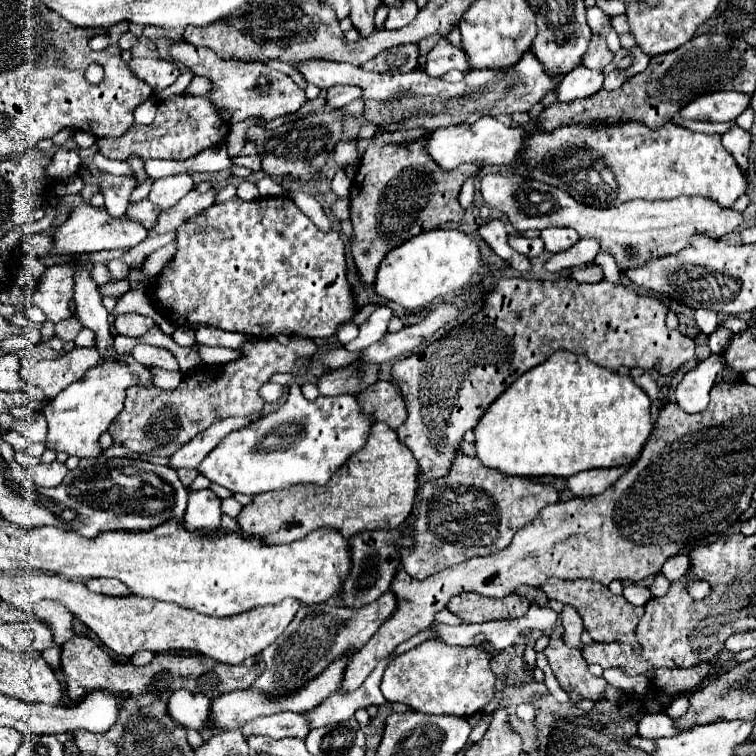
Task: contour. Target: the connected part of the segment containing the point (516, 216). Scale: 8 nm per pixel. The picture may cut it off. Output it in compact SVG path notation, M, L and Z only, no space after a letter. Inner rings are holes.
M485 175L481 179L481 193L485 203L507 213L511 225L521 233L529 229L541 231L547 227L573 227L581 239L597 239L601 243L601 253L611 253L621 271L643 267L653 259L673 255L685 249L693 235L721 237L743 223L743 213L721 207L717 201L705 197L677 197L669 201L635 199L613 209L595 209L577 203L557 187L523 175Z

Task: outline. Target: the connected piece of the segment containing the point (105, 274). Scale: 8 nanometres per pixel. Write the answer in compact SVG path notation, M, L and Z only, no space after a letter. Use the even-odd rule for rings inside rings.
M95 263L93 265L93 280L97 285L102 285L107 283L111 277L109 277L109 269L105 263Z

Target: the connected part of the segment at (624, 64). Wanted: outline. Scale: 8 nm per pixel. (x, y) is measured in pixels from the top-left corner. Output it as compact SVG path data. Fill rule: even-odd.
M631 47L631 49L619 49L613 57L613 61L603 69L605 75L605 89L617 89L621 87L629 77L645 71L649 63L649 55L641 51L641 47Z

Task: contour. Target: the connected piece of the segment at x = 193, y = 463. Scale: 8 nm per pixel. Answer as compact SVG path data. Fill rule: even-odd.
M233 417L233 419L221 419L221 423L213 423L213 427L209 427L207 431L201 431L201 435L195 435L187 445L183 445L171 457L169 465L173 469L181 469L181 467L197 469L205 459L205 455L209 455L209 451L213 451L213 447L217 447L217 443L225 435L239 431L247 423L253 423L253 417Z

